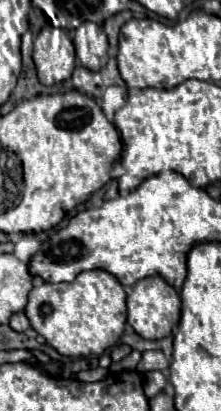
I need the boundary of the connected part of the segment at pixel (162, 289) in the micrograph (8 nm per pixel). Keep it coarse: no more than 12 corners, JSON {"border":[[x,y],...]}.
{"border":[[159,275],[133,285],[127,323],[143,339],[171,335],[177,291]]}

